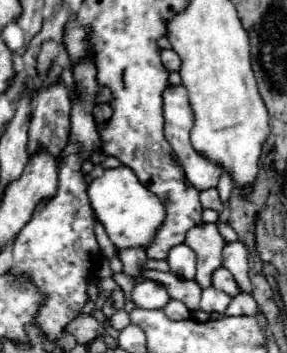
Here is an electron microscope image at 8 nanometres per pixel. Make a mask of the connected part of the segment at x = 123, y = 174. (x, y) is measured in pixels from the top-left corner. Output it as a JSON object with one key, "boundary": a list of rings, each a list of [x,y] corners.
{"boundary":[[[121,165],[117,169],[105,169],[99,177],[91,181],[87,193],[97,221],[105,227],[117,251],[123,251],[127,247],[147,249],[147,243],[151,243],[155,231],[161,227],[165,219],[165,207],[159,201],[159,197],[151,193],[145,185],[141,185],[129,167]]]}

